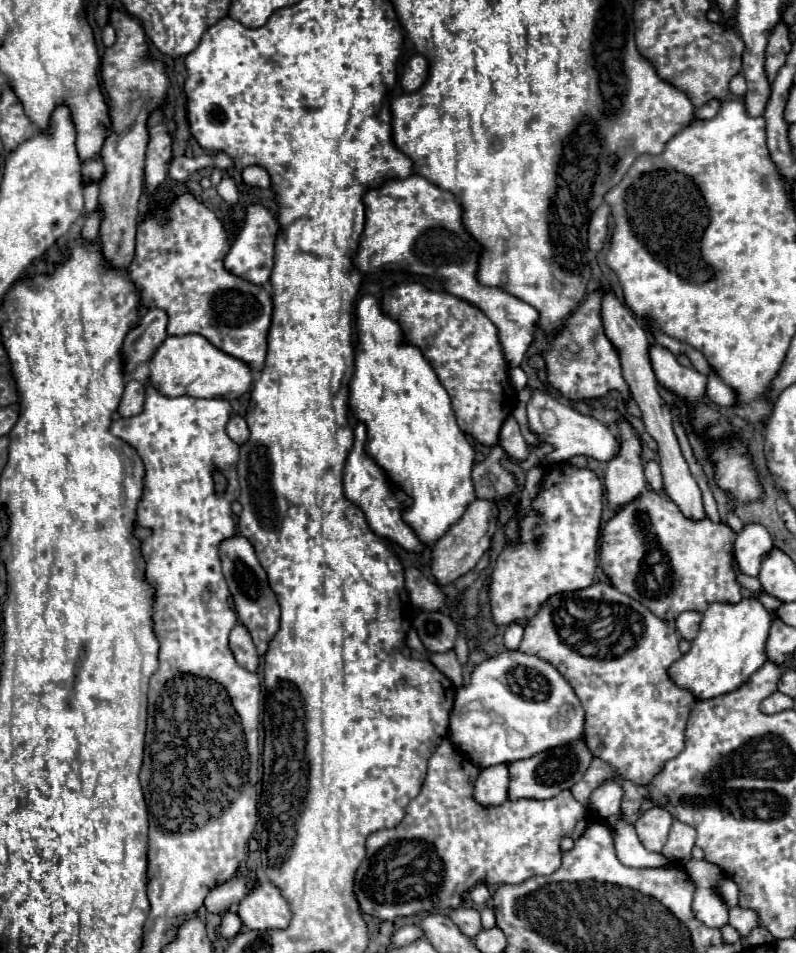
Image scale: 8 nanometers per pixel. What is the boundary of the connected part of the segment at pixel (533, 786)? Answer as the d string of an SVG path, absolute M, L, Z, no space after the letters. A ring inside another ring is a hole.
M573 740L563 746L543 750L521 762L513 762L513 764L509 764L509 774L511 774L509 798L513 798L513 800L517 800L517 798L537 798L537 800L553 798L561 790L569 790L573 784L577 784L583 778L585 770L589 768L591 760L593 760L593 754L587 748L587 744L583 740Z

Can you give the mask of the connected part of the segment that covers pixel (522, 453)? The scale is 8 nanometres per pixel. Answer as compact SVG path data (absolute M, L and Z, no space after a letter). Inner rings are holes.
M505 422L499 432L499 446L505 450L507 456L515 460L525 460L529 454L529 444L521 436L517 422Z

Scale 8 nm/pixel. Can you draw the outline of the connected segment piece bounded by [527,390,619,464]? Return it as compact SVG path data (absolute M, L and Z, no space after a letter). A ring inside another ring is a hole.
M533 390L531 392L531 398L527 402L527 420L529 420L529 430L533 434L537 434L543 442L551 444L555 450L547 456L547 462L551 464L557 464L557 462L565 462L567 458L571 456L577 456L577 454L583 454L583 456L591 456L595 460L611 460L619 448L619 442L617 438L603 426L599 424L597 420L589 418L589 416L583 416L579 414L577 410L573 410L571 406L565 406L561 402L557 402L553 396L549 396L547 392L541 392L541 390ZM545 410L551 410L555 416L557 416L557 424L547 428L541 420L543 412Z

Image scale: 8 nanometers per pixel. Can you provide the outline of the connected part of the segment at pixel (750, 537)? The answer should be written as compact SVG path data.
M743 524L743 530L737 532L735 538L735 558L739 562L739 568L749 576L757 576L761 558L771 548L773 540L761 524Z

